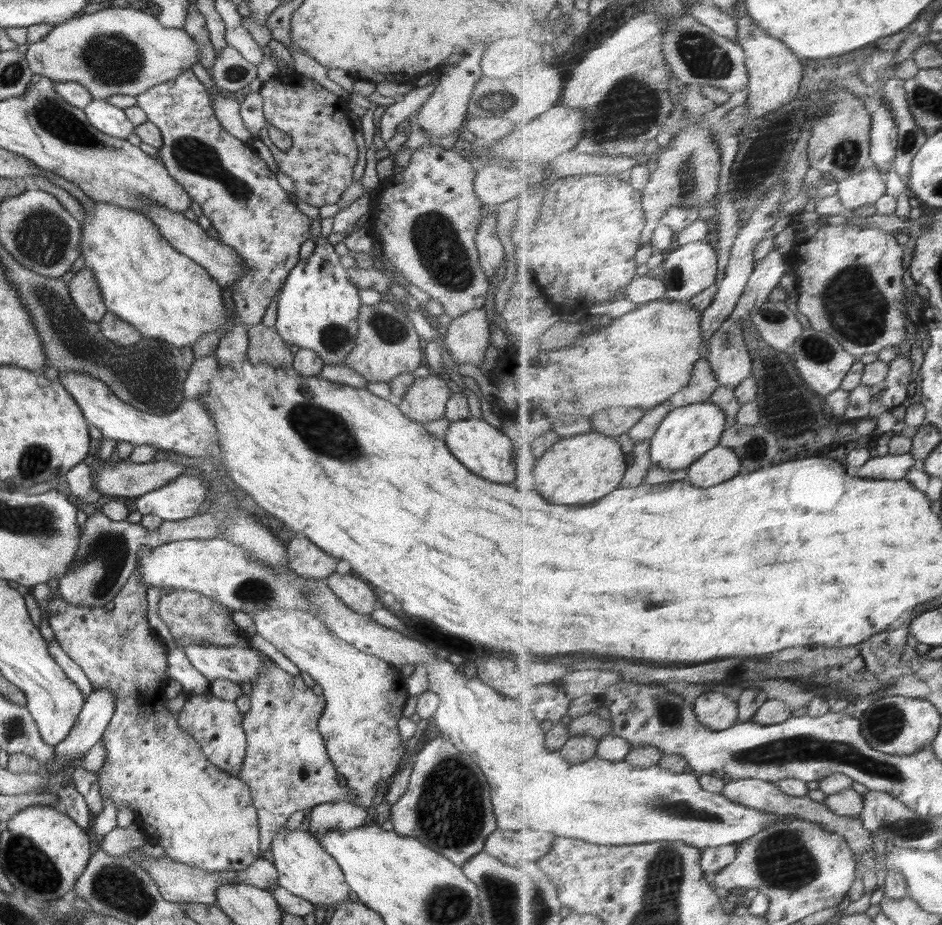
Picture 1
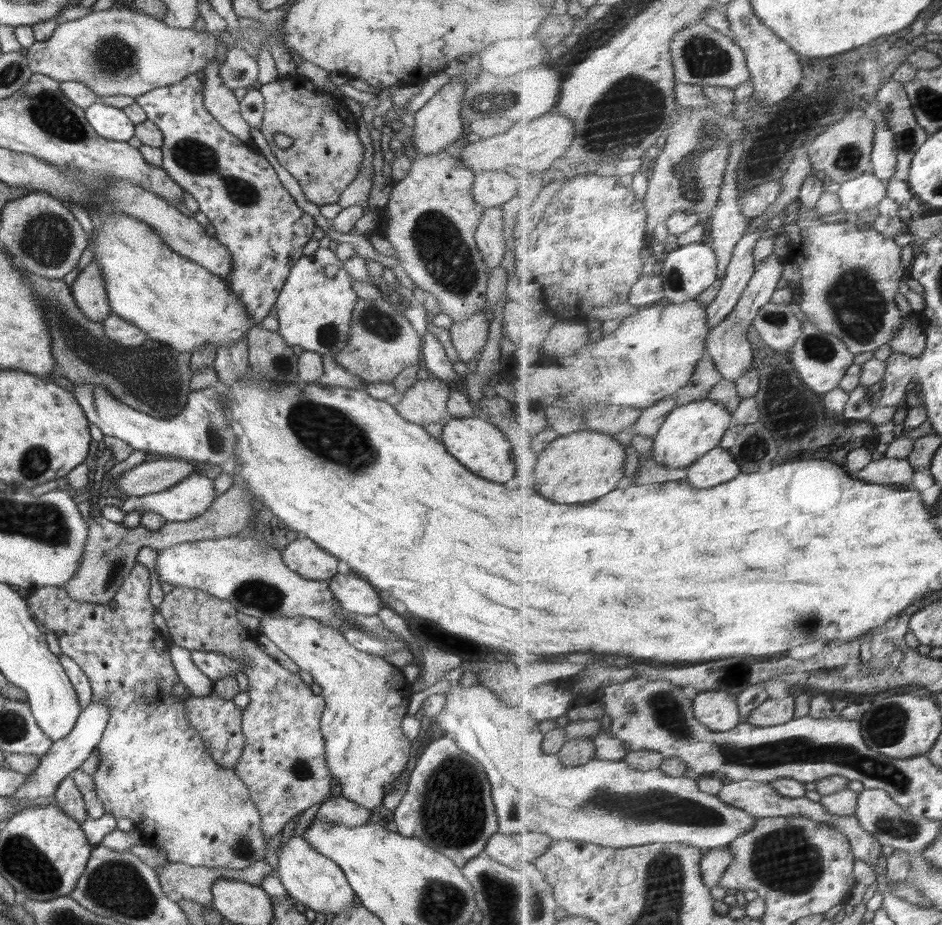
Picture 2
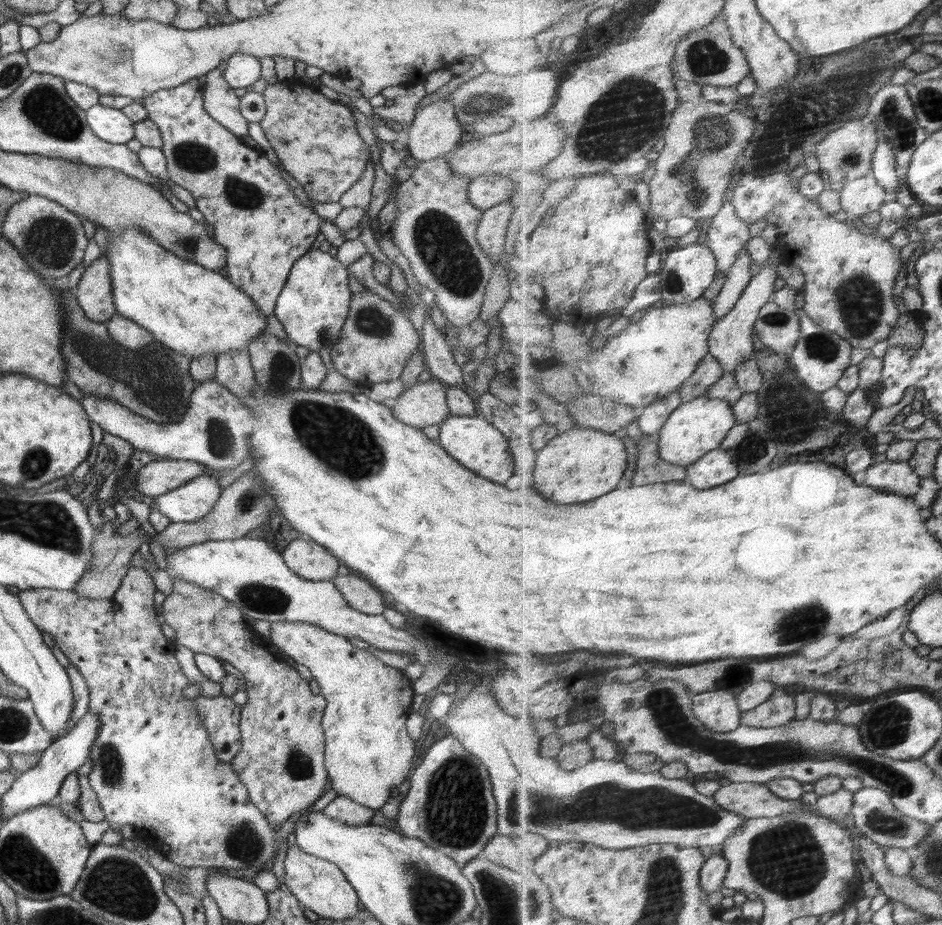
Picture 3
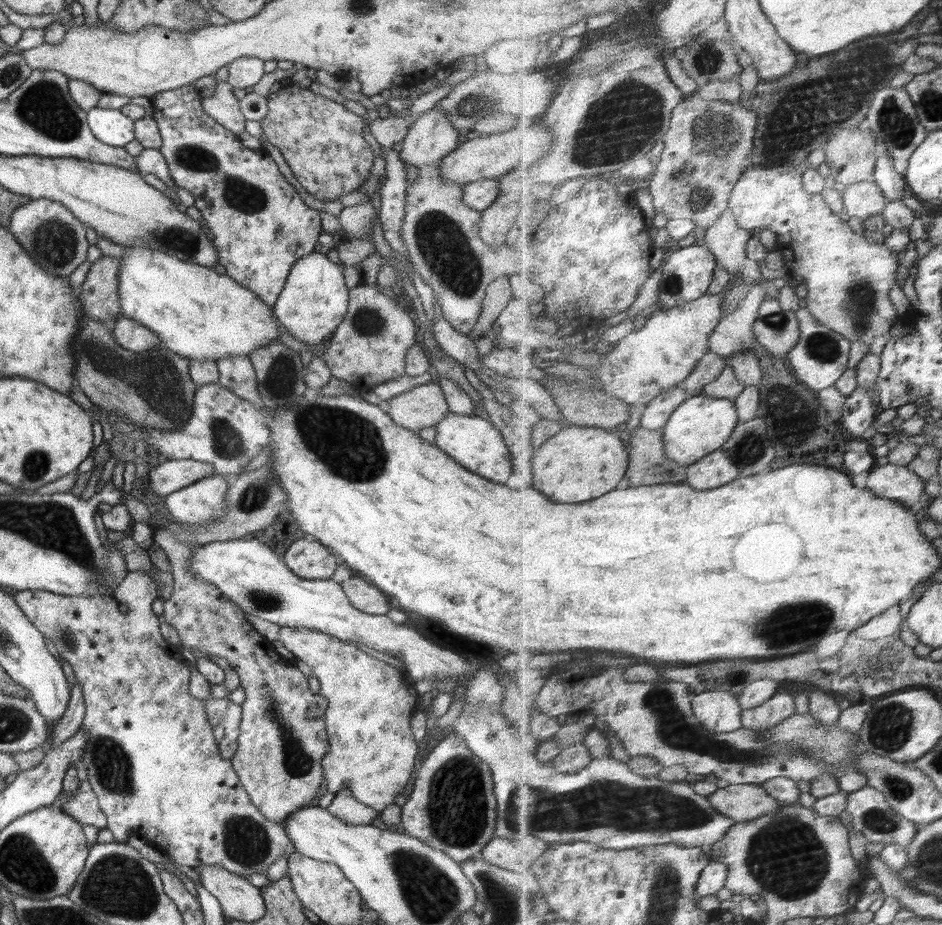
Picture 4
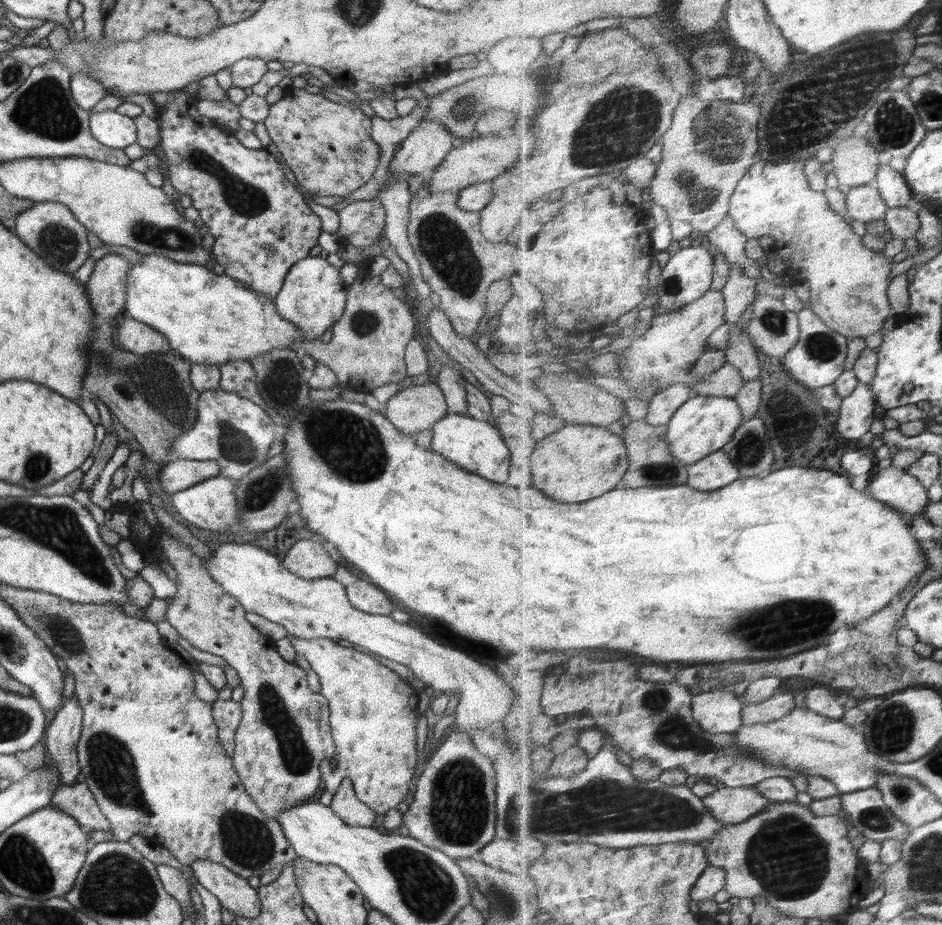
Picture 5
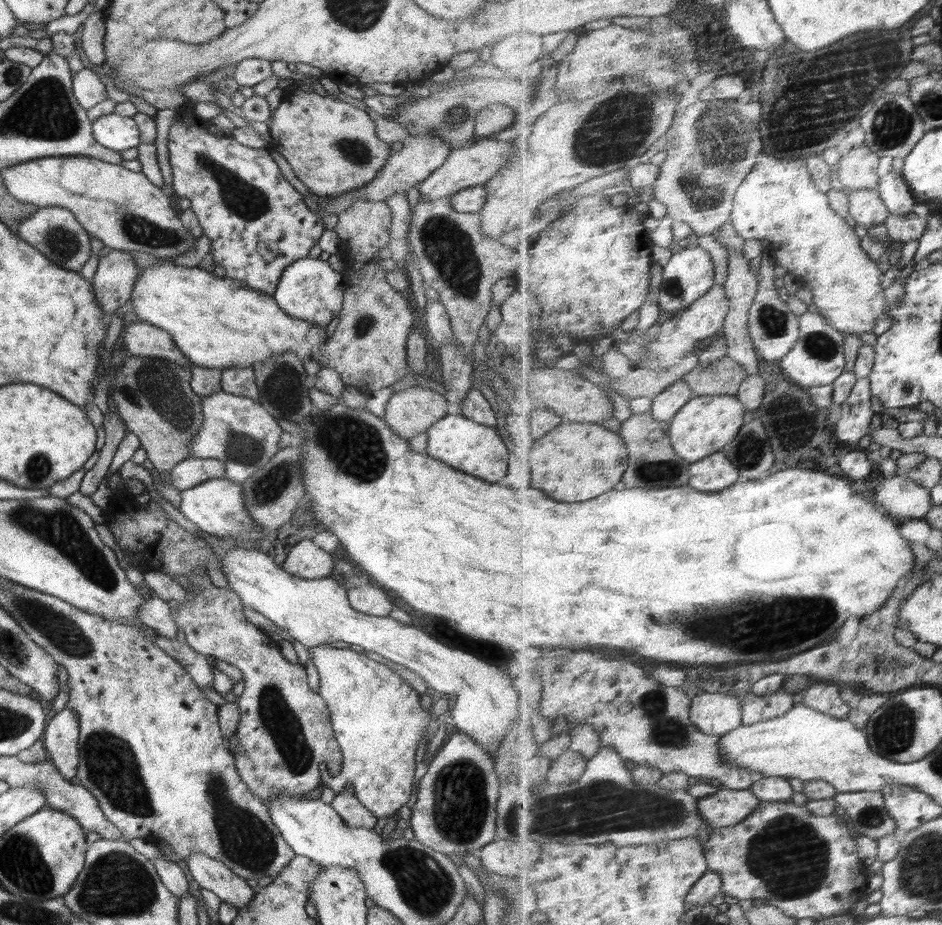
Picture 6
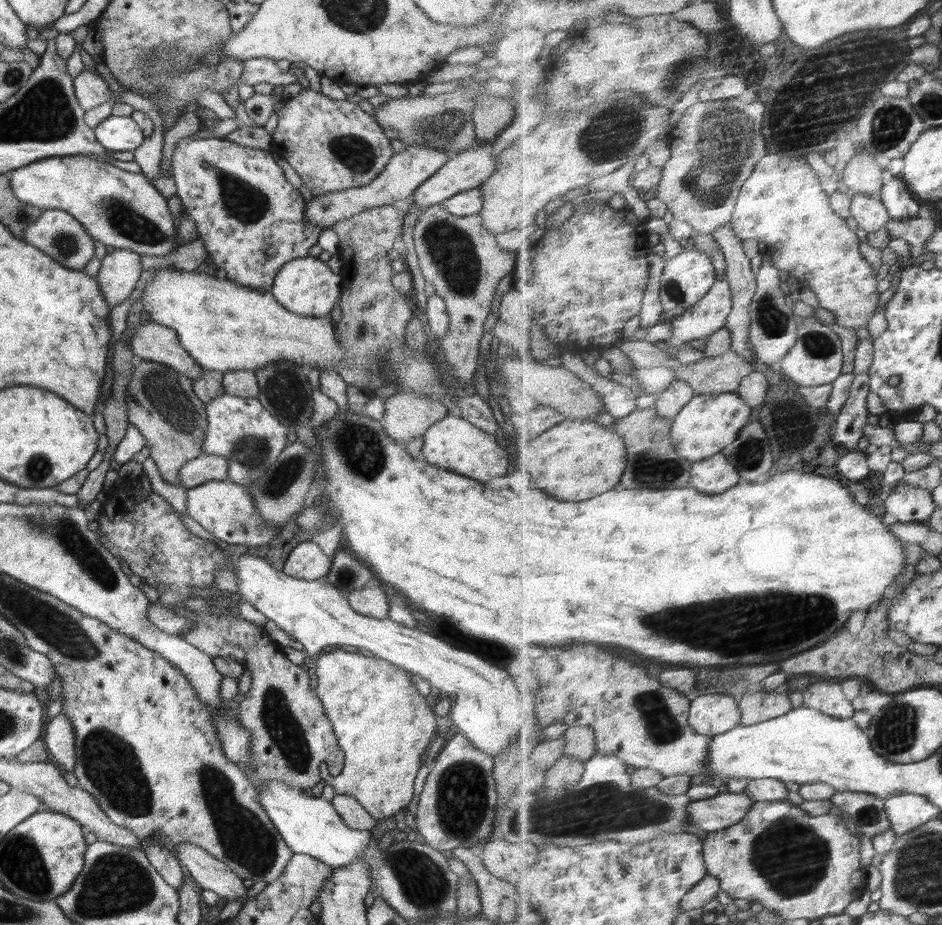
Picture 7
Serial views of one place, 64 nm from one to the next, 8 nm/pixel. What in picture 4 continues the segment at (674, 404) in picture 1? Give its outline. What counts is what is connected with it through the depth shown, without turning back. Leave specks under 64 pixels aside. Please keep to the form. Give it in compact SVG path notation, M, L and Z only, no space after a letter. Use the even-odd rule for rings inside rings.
M710 352L703 358L694 373L690 374L690 378L682 384L682 388L688 395L688 400L704 394L704 387L708 387L722 376L722 372L730 366L726 360L724 355L717 352Z

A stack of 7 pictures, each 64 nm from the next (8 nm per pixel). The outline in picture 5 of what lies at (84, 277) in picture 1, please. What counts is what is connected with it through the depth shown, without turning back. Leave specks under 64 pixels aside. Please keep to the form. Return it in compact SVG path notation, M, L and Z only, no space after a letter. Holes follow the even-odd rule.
M108 253L96 260L94 271L86 282L95 316L113 318L126 304L126 283L131 264L117 253Z

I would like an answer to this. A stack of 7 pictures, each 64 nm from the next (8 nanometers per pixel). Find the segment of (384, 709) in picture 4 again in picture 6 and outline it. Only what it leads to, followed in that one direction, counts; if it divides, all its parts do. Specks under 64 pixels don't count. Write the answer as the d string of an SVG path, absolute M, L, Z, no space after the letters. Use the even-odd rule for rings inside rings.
M328 644L308 651L319 674L318 694L329 708L328 719L343 756L342 769L336 776L328 773L325 762L320 763L321 782L335 794L351 786L356 798L377 819L392 817L410 800L414 754L427 734L428 724L432 724L424 697L407 686L399 673L364 653L330 648Z

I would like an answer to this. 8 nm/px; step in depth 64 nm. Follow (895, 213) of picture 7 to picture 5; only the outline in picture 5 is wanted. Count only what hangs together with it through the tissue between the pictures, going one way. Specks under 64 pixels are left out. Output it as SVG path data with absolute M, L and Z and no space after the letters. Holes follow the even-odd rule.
M890 164L879 170L877 182L884 200L891 208L908 206L908 202L915 199L912 187L907 182L905 174L899 172Z

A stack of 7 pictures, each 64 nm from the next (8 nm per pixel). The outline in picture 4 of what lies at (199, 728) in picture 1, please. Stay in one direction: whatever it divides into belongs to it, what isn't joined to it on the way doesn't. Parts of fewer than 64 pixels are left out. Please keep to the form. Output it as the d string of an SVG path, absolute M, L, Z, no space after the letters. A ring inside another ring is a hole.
M208 697L204 701L209 725L222 758L231 759L238 748L242 707L226 698Z

